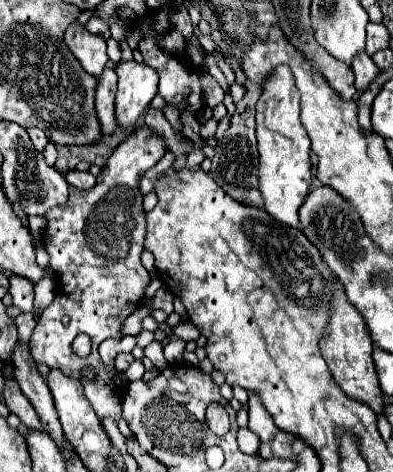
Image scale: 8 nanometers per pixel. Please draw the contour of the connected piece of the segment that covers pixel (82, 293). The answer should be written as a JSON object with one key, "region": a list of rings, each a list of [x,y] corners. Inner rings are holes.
{"region":[[[139,126],[115,148],[91,190],[70,186],[69,200],[45,212],[47,228],[43,232],[43,244],[51,256],[49,266],[59,282],[53,302],[37,318],[29,342],[31,354],[39,364],[57,368],[69,378],[79,378],[83,366],[95,366],[99,372],[95,382],[79,380],[99,420],[113,418],[117,422],[121,418],[123,396],[121,388],[115,384],[119,372],[115,366],[105,366],[101,362],[97,346],[105,338],[121,340],[121,324],[141,304],[143,292],[151,282],[151,276],[139,258],[145,240],[145,212],[141,206],[143,196],[139,192],[139,180],[163,158],[163,154],[165,142],[161,136],[149,126]],[[79,332],[93,340],[91,354],[85,358],[79,358],[71,350],[71,342]]]}

